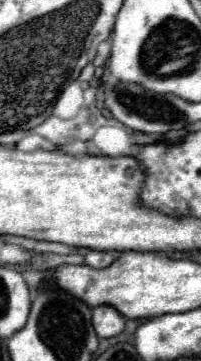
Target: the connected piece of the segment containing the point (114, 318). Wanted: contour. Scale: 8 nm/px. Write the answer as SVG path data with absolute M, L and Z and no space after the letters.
M101 305L101 307L93 307L93 329L97 331L99 339L107 339L107 337L115 337L123 331L125 327L125 319L109 305Z

